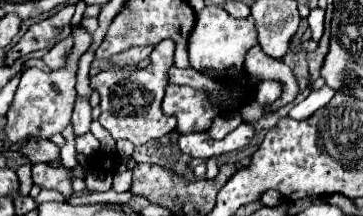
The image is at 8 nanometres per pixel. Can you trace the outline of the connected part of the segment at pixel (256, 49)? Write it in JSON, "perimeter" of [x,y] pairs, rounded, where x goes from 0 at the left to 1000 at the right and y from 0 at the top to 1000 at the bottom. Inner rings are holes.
{"perimeter":[[[705,204],[678,241],[672,269],[672,324],[689,333],[694,352],[716,361],[716,370],[771,370],[782,389],[782,426],[771,444],[771,463],[760,463],[749,491],[738,491],[733,509],[760,509],[782,481],[793,481],[810,444],[793,435],[793,398],[821,398],[815,361],[804,343],[804,324],[777,287],[777,278],[755,278],[755,269],[733,269],[733,250],[722,250],[722,222]]]}

